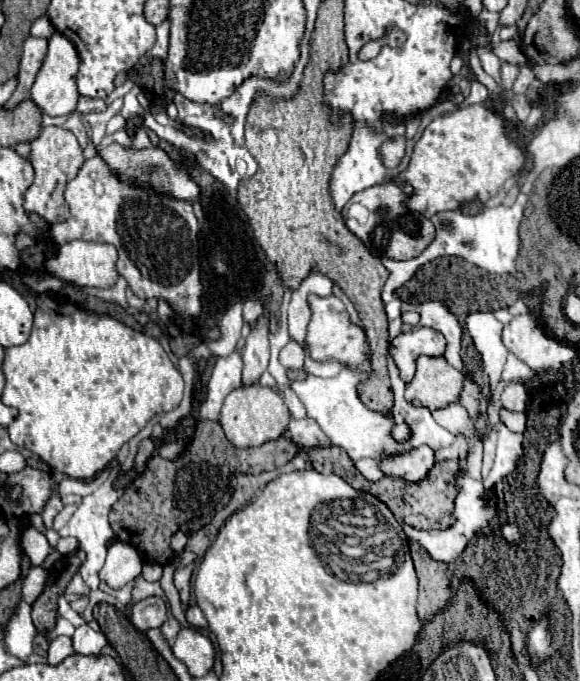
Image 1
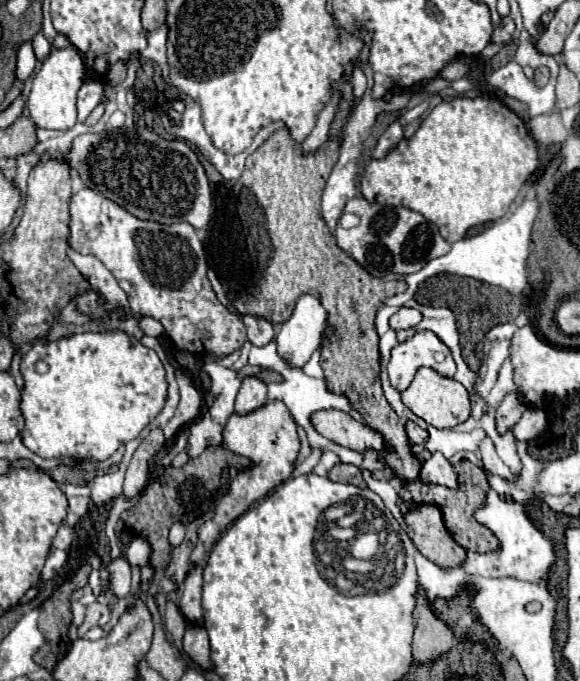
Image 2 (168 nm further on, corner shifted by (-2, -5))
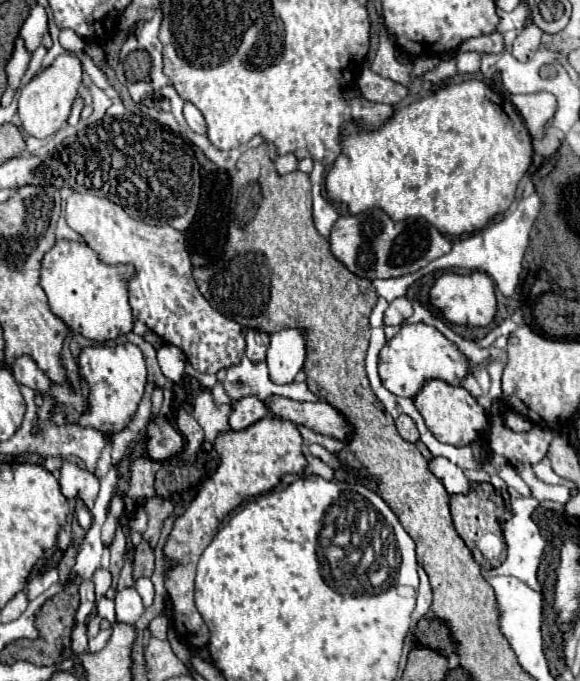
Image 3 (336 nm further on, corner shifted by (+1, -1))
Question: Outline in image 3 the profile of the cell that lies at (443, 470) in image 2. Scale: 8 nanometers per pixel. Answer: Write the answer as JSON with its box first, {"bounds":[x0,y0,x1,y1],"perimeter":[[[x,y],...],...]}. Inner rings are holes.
{"bounds":[429,458,469,494],"perimeter":[[[433,458],[429,462],[429,470],[443,482],[445,490],[449,494],[467,494],[469,492],[469,480],[465,476],[465,472],[449,462],[447,458]]]}

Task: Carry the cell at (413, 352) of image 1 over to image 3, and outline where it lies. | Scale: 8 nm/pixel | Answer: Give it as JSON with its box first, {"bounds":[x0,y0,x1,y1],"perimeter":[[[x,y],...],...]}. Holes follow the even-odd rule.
{"bounds":[378,324,469,398],"perimeter":[[[403,324],[401,330],[381,349],[378,372],[389,392],[395,396],[415,398],[423,384],[435,378],[447,382],[449,386],[461,386],[461,380],[469,374],[469,362],[463,352],[437,328],[427,324]]]}

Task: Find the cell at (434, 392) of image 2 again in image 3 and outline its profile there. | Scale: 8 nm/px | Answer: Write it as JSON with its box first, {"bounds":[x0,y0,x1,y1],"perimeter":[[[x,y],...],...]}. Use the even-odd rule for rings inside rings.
{"bounds":[415,380,489,446],"perimeter":[[[431,380],[423,386],[423,390],[415,396],[415,406],[421,412],[431,434],[445,444],[451,446],[467,446],[475,440],[487,440],[489,434],[489,418],[485,408],[461,386],[449,386],[441,380]]]}

